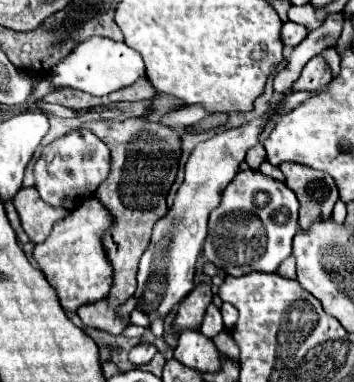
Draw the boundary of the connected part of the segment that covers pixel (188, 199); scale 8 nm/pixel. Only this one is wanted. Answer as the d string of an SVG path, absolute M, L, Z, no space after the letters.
M280 104L270 108L264 116L254 118L238 128L218 132L192 150L186 162L186 178L178 188L176 200L166 216L162 216L154 224L150 244L142 254L138 268L138 288L134 294L138 302L136 308L142 310L150 320L164 318L194 288L194 262L204 246L208 216L220 204L224 188L238 174L238 166L244 160L246 152L258 144L258 136L262 134L264 126L278 110L278 106Z

